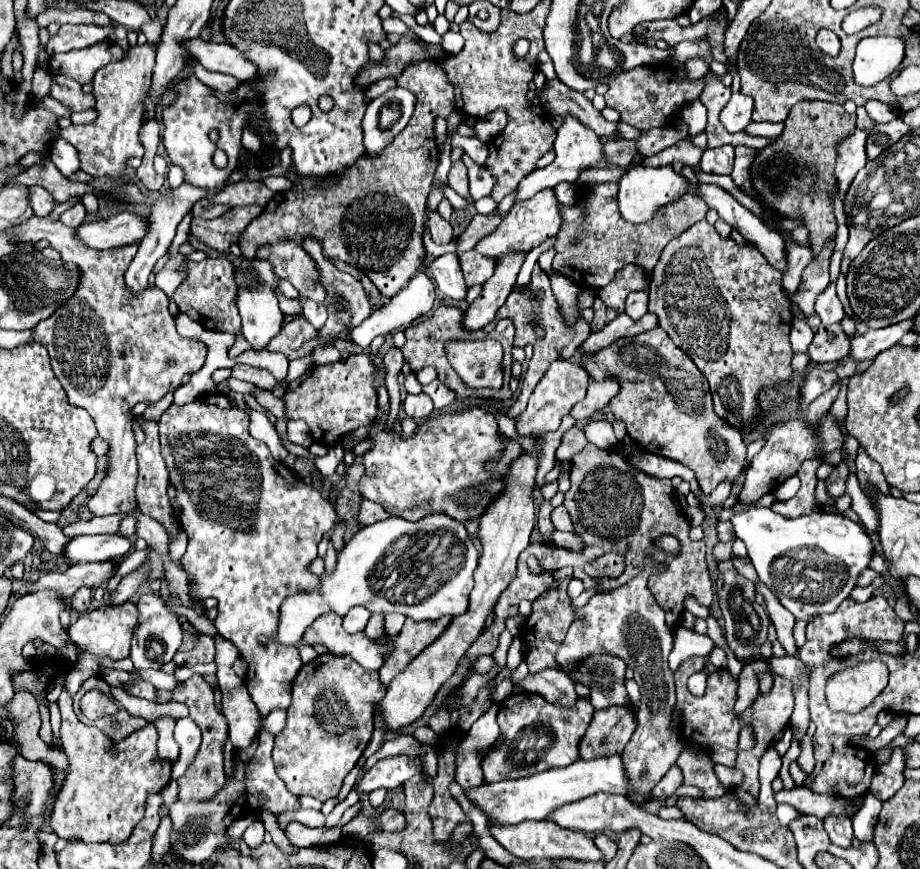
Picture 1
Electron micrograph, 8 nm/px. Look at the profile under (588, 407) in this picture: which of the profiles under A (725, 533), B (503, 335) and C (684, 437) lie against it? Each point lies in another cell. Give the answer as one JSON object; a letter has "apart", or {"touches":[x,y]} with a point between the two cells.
{"A":"apart","B":"apart","C":{"touches":[606,380]}}

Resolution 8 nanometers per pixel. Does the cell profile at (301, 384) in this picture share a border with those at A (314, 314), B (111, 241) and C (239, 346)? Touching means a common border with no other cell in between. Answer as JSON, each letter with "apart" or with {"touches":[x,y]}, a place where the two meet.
{"A":"apart","B":"apart","C":"apart"}

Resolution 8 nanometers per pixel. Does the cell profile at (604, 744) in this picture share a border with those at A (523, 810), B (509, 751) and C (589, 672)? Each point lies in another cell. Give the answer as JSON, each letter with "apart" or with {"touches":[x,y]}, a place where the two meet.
{"A":{"touches":[601,756]},"B":{"touches":[584,734]},"C":{"touches":[613,705]}}

